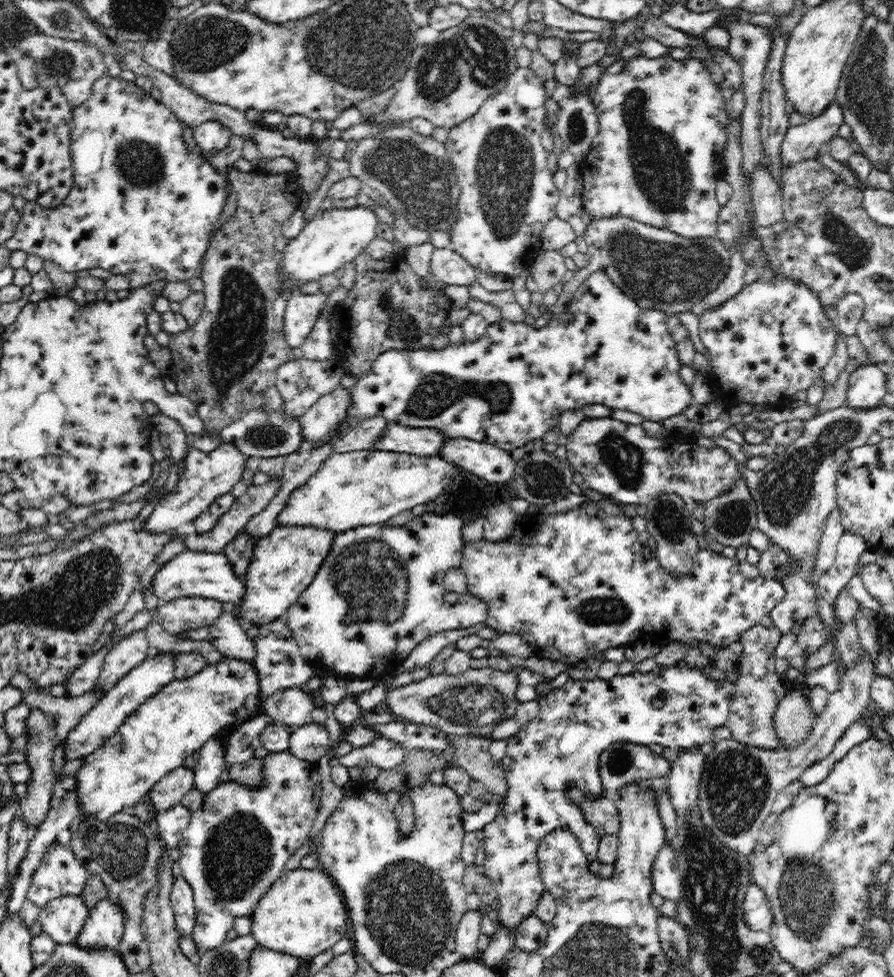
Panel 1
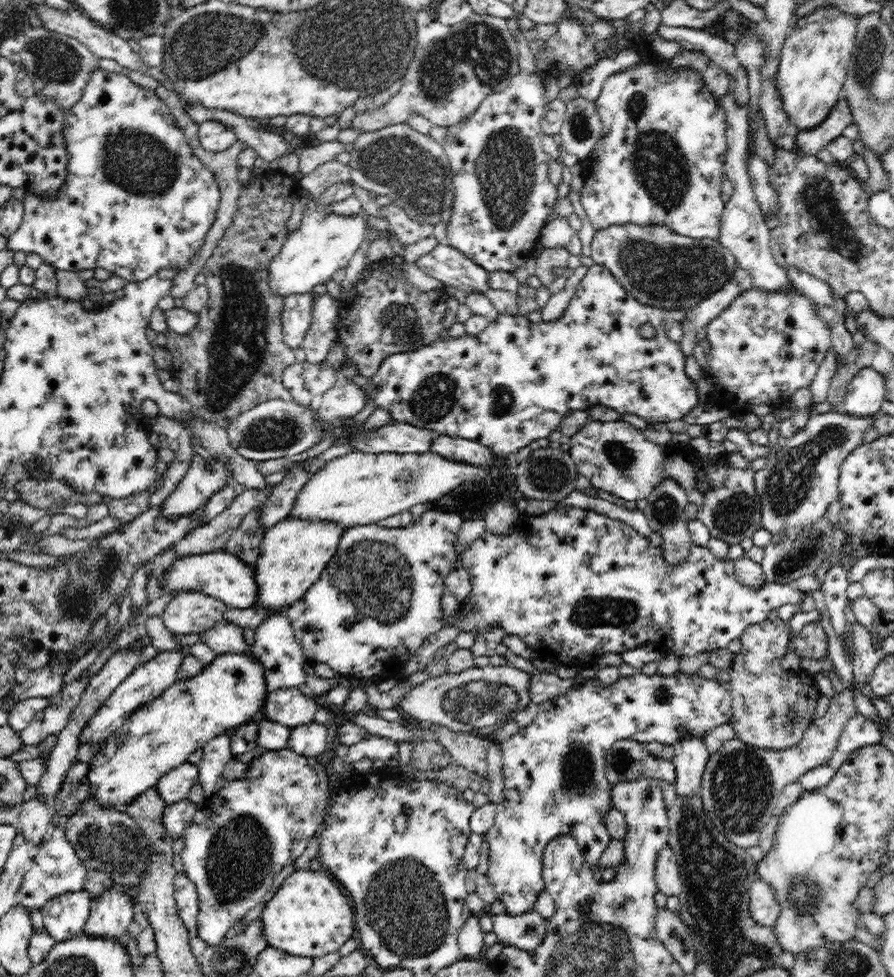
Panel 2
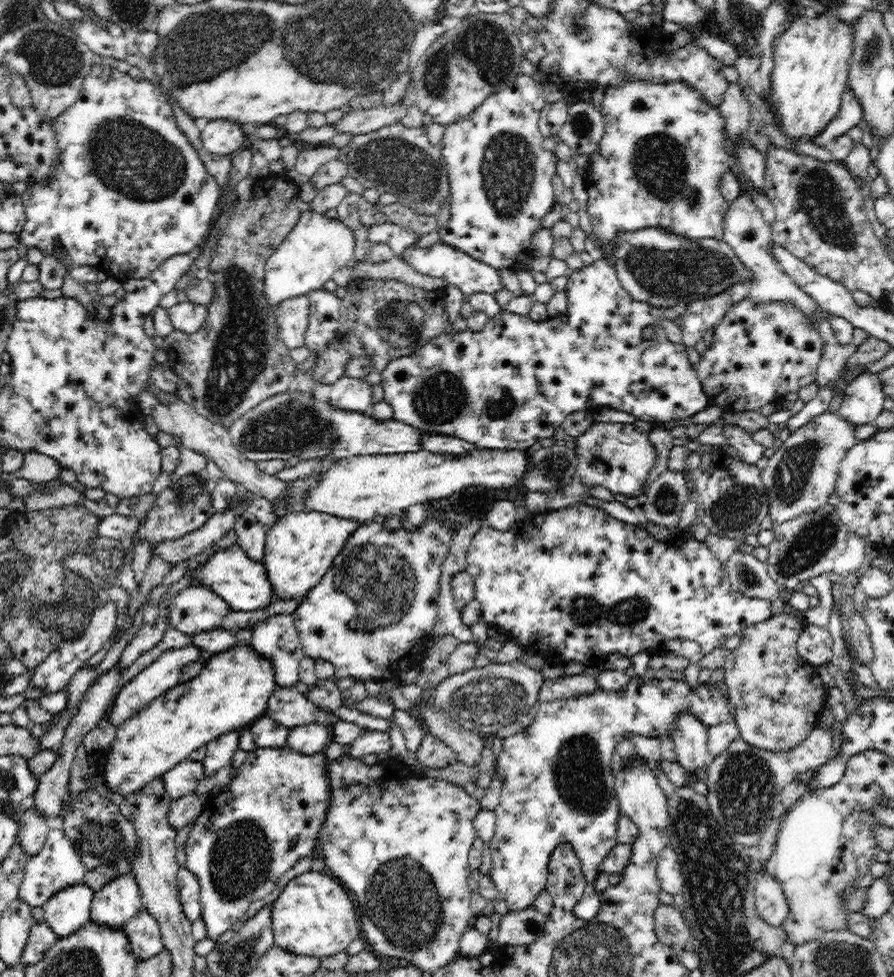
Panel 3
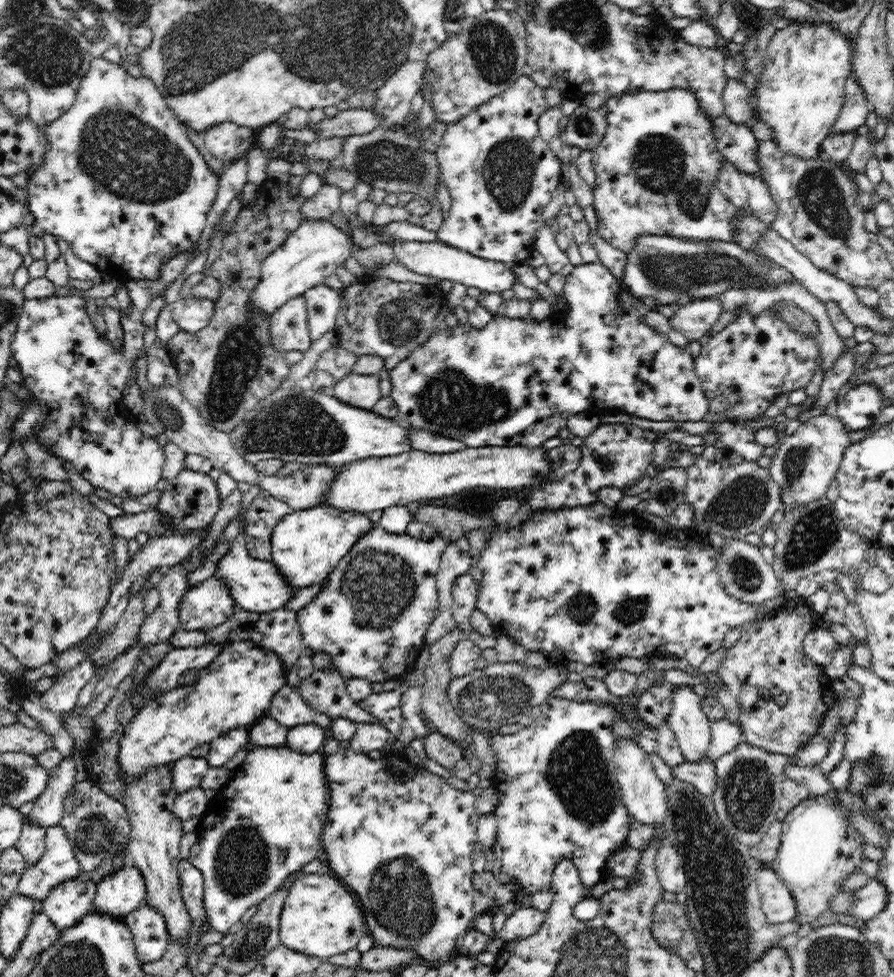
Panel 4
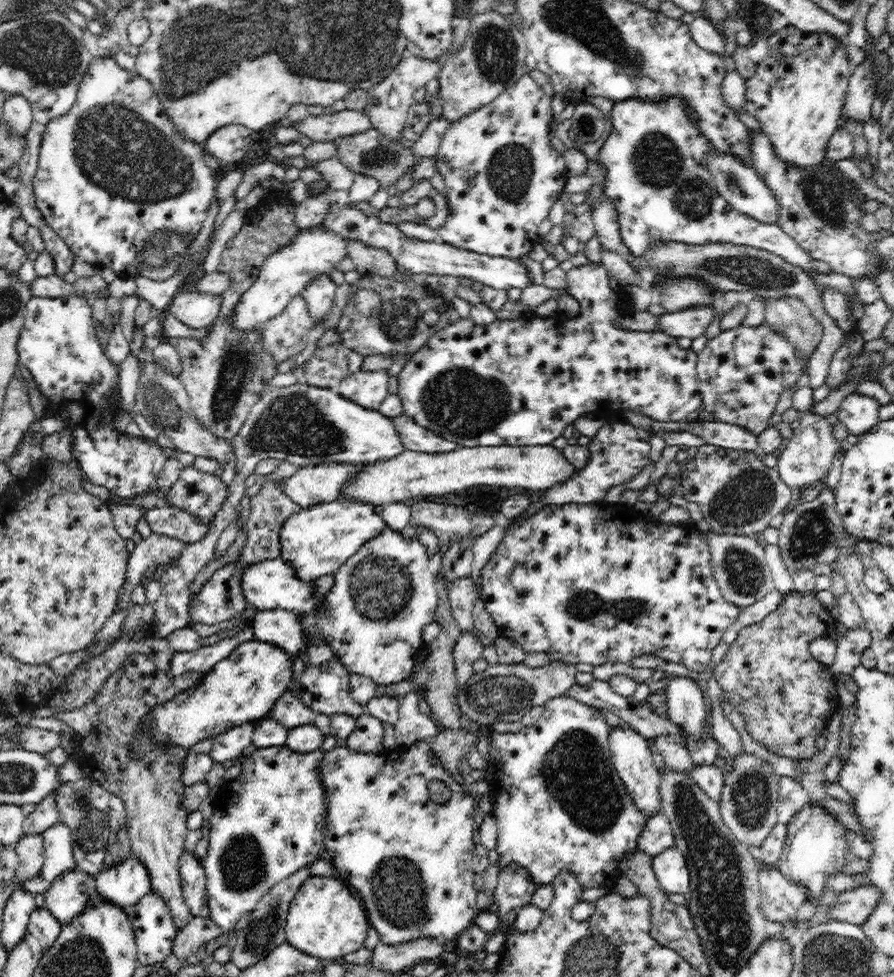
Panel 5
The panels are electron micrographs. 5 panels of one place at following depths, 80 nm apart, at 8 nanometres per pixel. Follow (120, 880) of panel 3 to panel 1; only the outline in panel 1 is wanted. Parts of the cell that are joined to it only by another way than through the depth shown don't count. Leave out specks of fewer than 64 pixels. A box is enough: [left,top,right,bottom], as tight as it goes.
[74,898,124,951]

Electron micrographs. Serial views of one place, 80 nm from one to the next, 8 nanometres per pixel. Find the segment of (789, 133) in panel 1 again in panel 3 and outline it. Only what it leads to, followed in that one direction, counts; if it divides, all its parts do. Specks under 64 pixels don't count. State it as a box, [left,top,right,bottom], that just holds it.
[810,90,862,147]

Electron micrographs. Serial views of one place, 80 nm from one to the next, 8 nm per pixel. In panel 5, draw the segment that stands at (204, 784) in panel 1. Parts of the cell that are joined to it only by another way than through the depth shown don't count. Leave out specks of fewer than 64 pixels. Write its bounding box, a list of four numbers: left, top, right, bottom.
[209,723,255,764]

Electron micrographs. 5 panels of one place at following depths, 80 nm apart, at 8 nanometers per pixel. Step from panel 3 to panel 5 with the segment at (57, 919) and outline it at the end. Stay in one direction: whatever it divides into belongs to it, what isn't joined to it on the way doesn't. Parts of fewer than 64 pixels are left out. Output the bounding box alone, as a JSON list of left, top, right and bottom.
[44,870,96,925]

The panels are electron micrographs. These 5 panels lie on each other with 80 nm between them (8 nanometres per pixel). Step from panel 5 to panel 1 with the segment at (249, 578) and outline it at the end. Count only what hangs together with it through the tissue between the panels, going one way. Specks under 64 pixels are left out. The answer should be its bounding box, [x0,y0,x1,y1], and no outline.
[151,549,245,605]

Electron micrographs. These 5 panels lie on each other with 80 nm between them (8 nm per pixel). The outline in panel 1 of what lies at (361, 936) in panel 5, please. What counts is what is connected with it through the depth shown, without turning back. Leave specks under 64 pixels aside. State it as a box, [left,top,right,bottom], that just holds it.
[250,870,350,959]

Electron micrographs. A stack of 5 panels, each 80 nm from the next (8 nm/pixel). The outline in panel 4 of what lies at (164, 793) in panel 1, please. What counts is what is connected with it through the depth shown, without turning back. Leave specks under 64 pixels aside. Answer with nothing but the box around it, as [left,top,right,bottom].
[170,755,209,794]

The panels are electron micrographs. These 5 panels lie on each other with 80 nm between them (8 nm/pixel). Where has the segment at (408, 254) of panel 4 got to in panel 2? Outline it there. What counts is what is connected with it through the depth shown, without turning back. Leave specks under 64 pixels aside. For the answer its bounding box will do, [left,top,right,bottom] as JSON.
[417,245,488,293]

